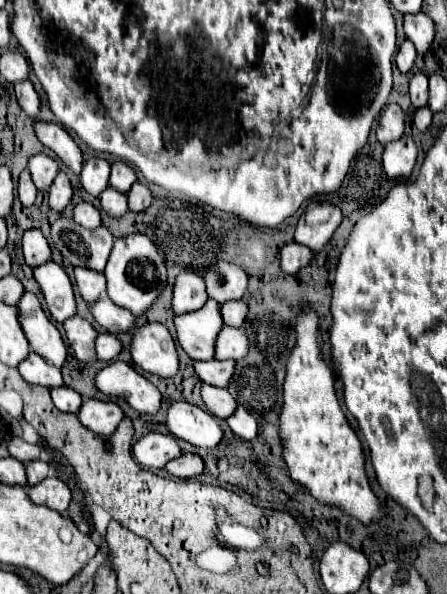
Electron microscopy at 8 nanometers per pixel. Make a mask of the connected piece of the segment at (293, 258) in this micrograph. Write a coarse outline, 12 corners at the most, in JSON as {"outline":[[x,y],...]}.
{"outline":[[292,241],[280,249],[280,269],[298,273],[314,253]]}

